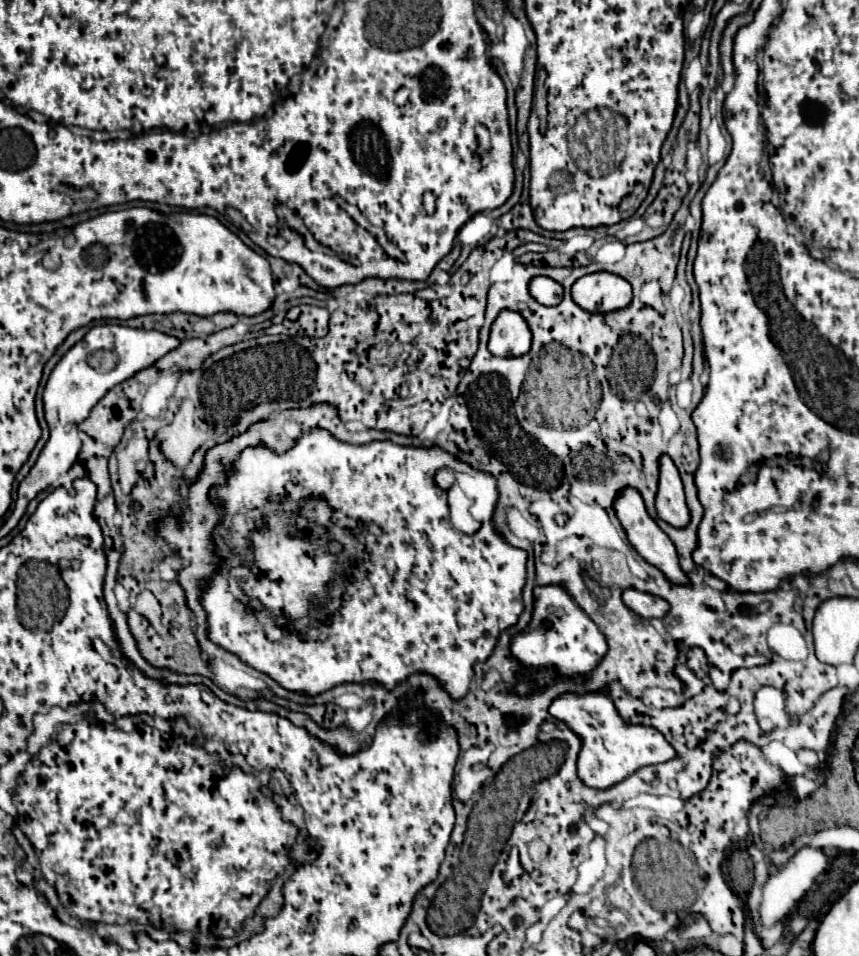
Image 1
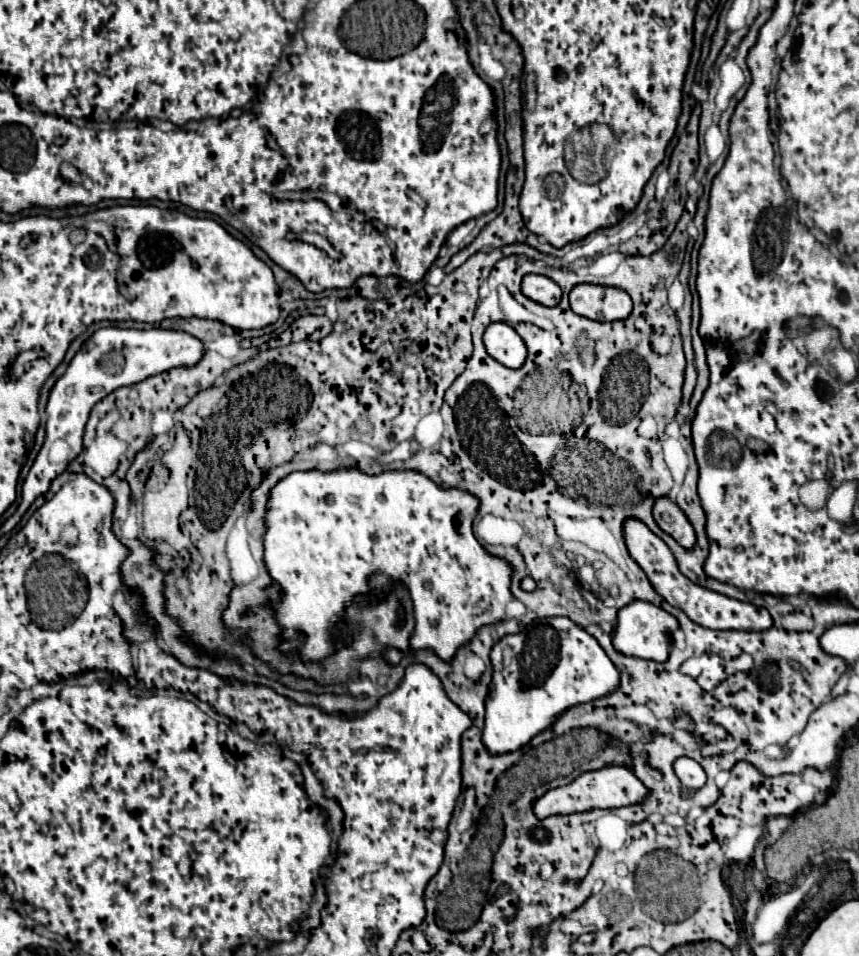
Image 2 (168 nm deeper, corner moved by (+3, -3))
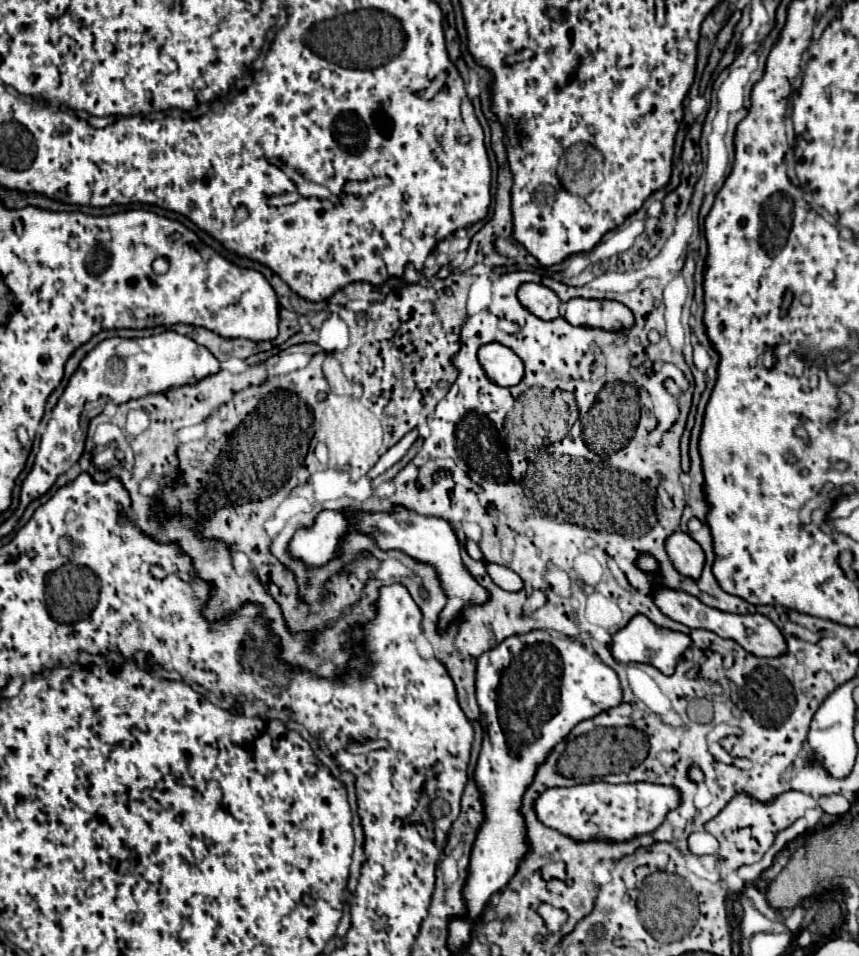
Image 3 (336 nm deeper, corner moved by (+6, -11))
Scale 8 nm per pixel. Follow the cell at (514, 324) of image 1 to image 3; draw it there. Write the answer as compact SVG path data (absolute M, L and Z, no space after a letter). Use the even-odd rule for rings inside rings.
M498 342L482 346L478 350L478 360L486 376L498 386L508 388L508 386L516 386L522 380L524 374L522 360L510 348Z

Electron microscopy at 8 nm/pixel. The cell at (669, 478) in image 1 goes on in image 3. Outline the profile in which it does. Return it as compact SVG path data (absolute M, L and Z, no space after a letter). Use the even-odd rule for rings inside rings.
M674 532L666 540L666 552L670 556L670 562L682 576L698 580L704 568L704 552L696 540L692 540L688 534Z

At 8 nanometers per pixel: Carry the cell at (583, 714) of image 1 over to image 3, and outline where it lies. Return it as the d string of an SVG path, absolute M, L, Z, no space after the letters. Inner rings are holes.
M598 782L570 788L548 788L536 802L536 814L542 824L576 842L628 842L636 836L654 832L664 822L666 814L678 808L680 802L680 792L674 786L612 786Z

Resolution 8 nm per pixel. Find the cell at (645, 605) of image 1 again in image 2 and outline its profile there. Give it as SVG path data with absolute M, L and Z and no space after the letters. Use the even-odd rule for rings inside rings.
M633 600L619 610L617 628L615 628L615 634L613 634L613 646L621 654L627 654L627 656L665 662L667 656L669 656L671 634L677 628L679 628L679 622L669 612L665 612L663 608L649 604L649 602L643 602L643 600Z

